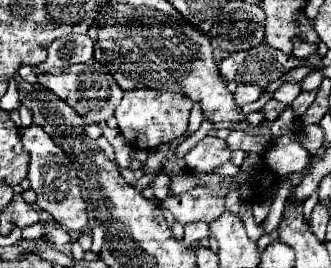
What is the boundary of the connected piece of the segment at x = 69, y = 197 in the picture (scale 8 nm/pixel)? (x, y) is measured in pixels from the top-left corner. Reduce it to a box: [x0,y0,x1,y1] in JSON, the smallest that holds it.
[18,123,88,231]

